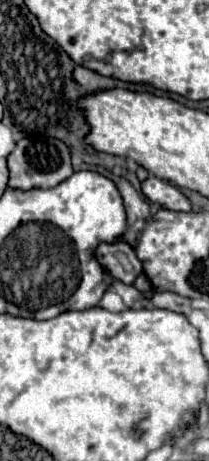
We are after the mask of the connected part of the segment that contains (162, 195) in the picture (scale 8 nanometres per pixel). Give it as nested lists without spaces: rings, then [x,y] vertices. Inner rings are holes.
[[[149,175],[141,183],[141,191],[151,203],[157,203],[161,207],[171,207],[173,211],[191,211],[189,199],[179,189],[175,189],[169,181]]]

